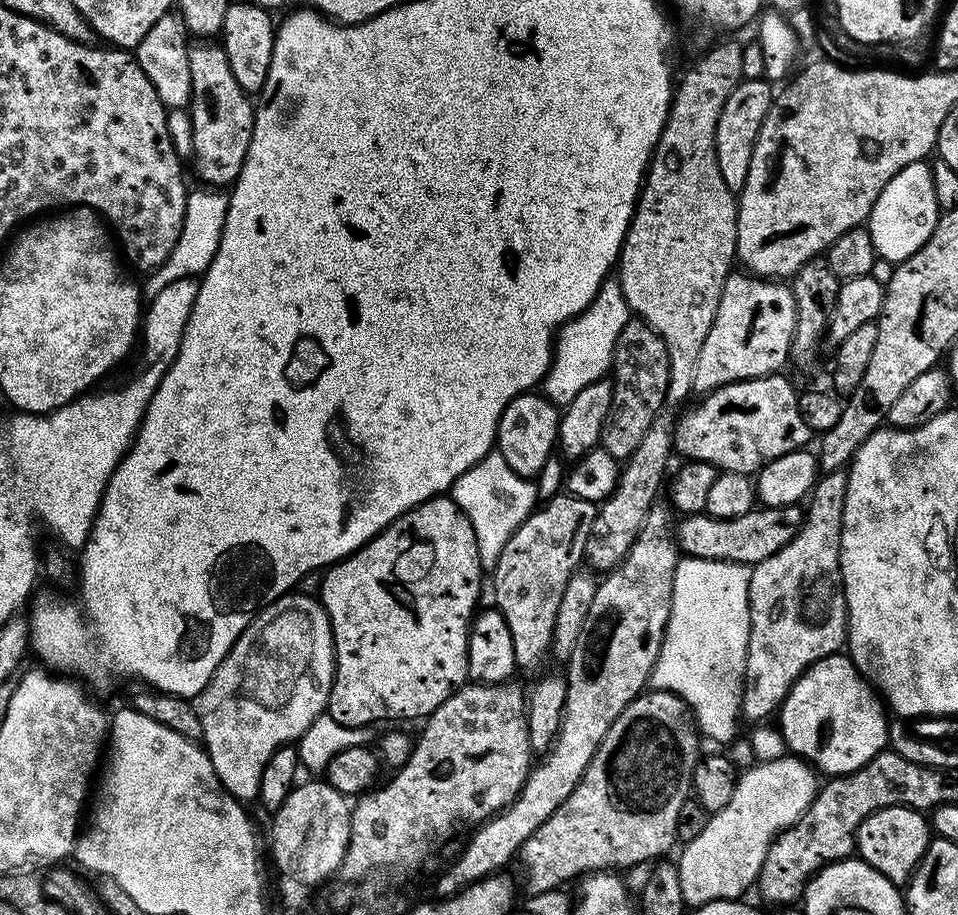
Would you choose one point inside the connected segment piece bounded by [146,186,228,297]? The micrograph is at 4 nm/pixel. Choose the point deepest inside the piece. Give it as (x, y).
(205, 211)

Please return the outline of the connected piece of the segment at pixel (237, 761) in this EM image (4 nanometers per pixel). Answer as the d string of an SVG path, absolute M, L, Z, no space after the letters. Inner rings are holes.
M296 595L279 596L272 604L265 604L261 607L260 611L253 616L246 626L244 633L236 639L234 646L228 651L226 658L218 666L218 670L210 678L210 682L204 687L203 692L198 697L202 730L204 731L203 747L206 749L210 762L214 766L221 786L231 796L235 796L241 802L249 802L248 800L255 801L259 797L260 779L263 778L264 768L270 762L273 754L278 749L299 741L300 736L311 726L311 723L326 712L330 690L332 689L332 679L336 677L336 647L332 645L332 627L328 621L328 616L324 612L324 606L315 595Z

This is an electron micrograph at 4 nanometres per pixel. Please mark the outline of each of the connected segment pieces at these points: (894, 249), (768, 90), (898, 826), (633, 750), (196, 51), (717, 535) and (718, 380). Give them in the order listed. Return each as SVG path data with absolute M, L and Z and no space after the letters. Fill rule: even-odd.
M919 160L910 162L910 166L902 166L890 182L878 194L878 202L874 202L866 227L876 247L879 259L899 262L910 258L930 238L942 209L934 194L934 178L932 164Z
M767 79L741 80L740 84L726 98L726 106L722 106L722 118L718 118L718 134L716 135L716 153L718 154L718 170L722 170L722 179L726 186L735 193L746 186L746 174L750 174L750 158L754 154L754 142L758 138L758 130L762 130L762 122L772 108L774 88Z
M907 806L883 808L870 813L856 831L856 852L874 870L890 878L897 886L907 885L920 865L930 843L930 820L923 811Z
M659 690L635 696L622 714L614 718L610 730L606 730L590 766L586 766L570 798L566 798L566 802L562 802L562 806L558 806L558 810L554 810L554 814L550 814L520 847L518 860L528 871L524 880L529 888L527 891L532 894L550 892L583 874L632 868L643 860L667 857L672 844L677 843L678 814L692 792L692 775L702 755L700 743L702 737L696 721L681 696Z
M196 42L188 50L190 64L190 82L192 94L190 113L193 120L194 146L191 154L191 163L196 163L196 172L201 176L203 183L208 186L231 186L236 183L238 174L244 165L246 154L250 150L250 138L254 130L256 109L254 100L249 93L234 82L234 70L230 70L230 62L223 47L216 42Z
M800 504L781 508L754 506L746 514L719 520L707 514L688 514L680 525L675 525L676 547L685 557L693 556L703 560L725 560L735 564L755 566L761 564L770 554L778 554L798 534L804 525L805 509Z
M744 270L733 271L726 278L722 298L718 302L718 314L710 326L710 334L706 334L706 342L702 342L702 354L698 354L698 370L694 370L695 391L707 394L739 380L779 373L783 369L780 367L789 363L795 329L796 303L787 283L776 278L754 276Z

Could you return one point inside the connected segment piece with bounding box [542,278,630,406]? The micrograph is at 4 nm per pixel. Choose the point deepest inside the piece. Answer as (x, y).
(583, 348)

